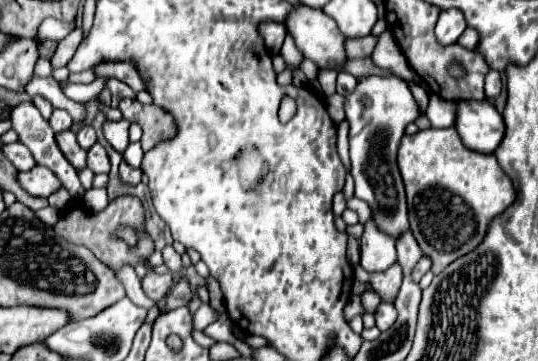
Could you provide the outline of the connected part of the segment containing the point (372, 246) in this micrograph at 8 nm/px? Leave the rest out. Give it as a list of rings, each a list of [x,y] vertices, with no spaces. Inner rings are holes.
[[[369,218],[361,236],[361,266],[369,272],[377,272],[389,268],[393,262],[397,262],[395,238],[381,232],[373,224],[373,218]]]

